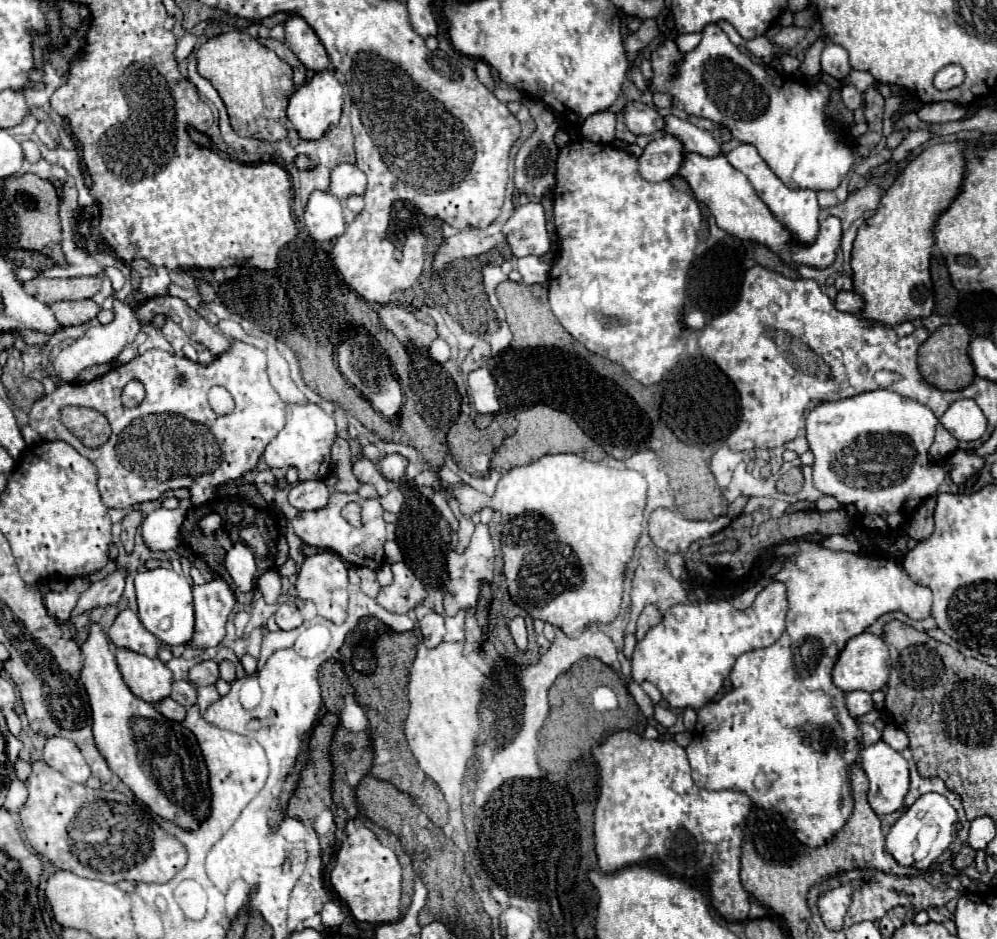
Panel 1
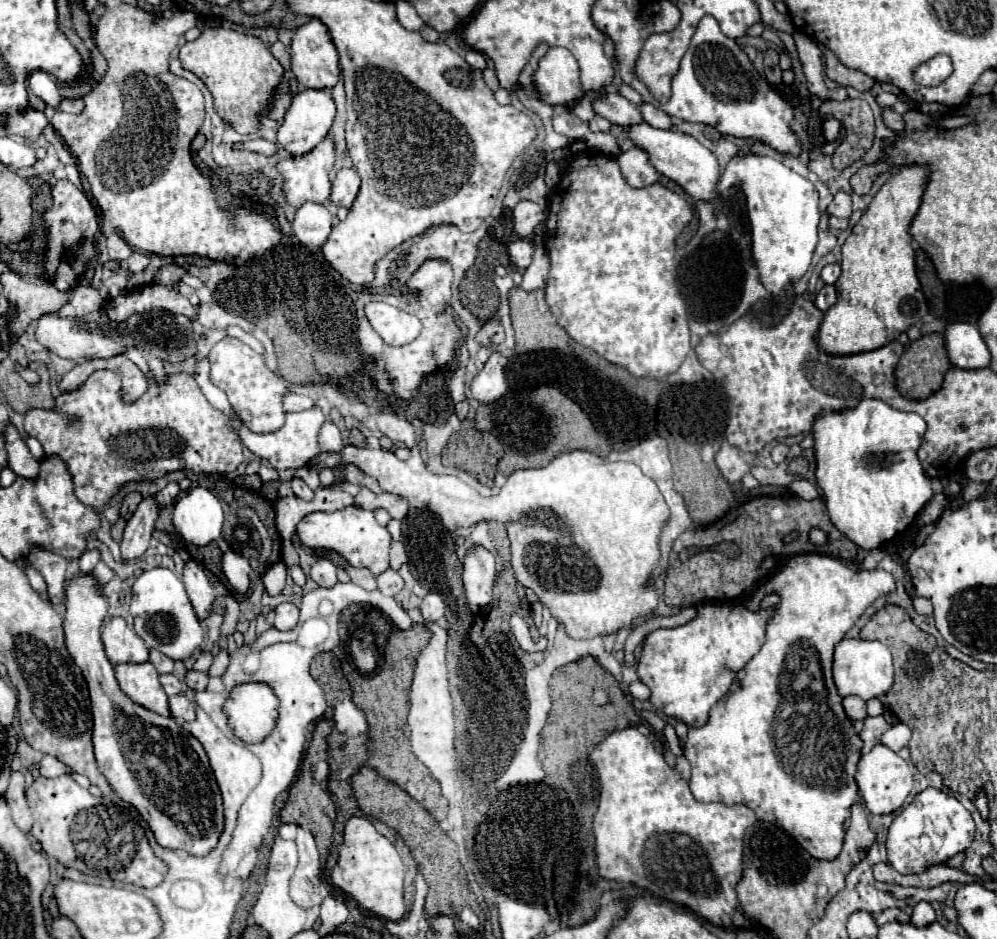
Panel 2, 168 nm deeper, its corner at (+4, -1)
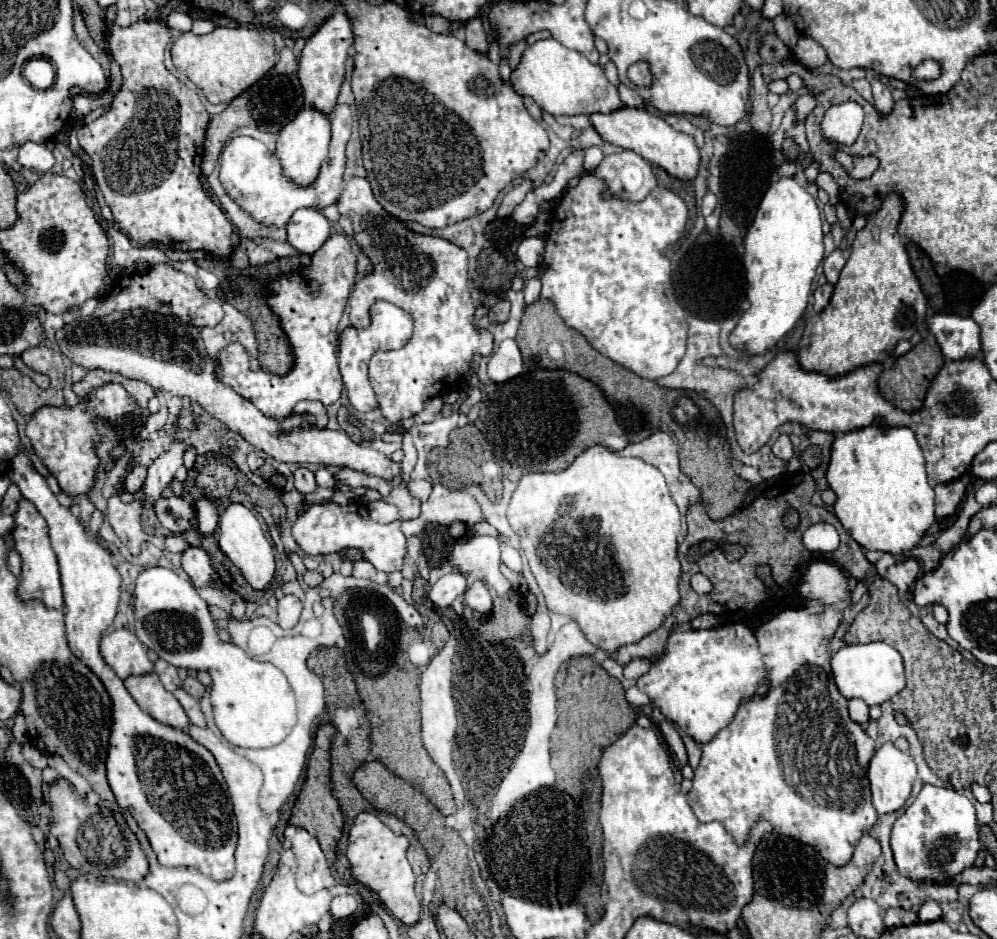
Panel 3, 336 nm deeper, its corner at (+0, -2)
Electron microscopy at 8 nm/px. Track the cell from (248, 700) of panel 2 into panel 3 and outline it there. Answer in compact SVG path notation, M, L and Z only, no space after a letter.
M161 566L145 568L135 580L133 602L135 602L133 604L135 634L149 650L153 650L159 658L167 660L169 664L173 664L177 668L193 668L193 670L209 672L215 724L229 744L243 746L243 748L271 748L271 746L279 744L293 730L293 726L297 722L295 696L293 696L293 690L291 690L285 674L269 662L255 660L243 648L239 648L231 642L219 640L209 606L197 594L197 590L193 588L193 584L189 580L183 580L169 568L161 568Z

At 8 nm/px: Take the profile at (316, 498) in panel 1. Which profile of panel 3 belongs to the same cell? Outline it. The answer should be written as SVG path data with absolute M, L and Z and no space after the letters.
M299 466L293 476L295 476L295 488L297 488L301 494L311 494L311 492L317 488L317 484L315 484L315 474L313 474L309 468Z

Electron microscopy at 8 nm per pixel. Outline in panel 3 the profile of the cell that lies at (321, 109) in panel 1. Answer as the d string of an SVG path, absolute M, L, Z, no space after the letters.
M303 108L299 116L295 116L295 120L287 124L277 138L275 154L283 168L283 176L289 178L299 188L309 188L317 180L321 164L327 160L329 140L331 140L329 118L323 116L321 112L315 112L315 108Z

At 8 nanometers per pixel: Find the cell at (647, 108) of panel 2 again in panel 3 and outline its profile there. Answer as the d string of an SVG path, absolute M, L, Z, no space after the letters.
M619 82L617 92L619 92L619 98L623 100L625 106L635 106L635 108L641 108L643 106L643 98L635 90L631 90L629 86L625 86L623 82Z

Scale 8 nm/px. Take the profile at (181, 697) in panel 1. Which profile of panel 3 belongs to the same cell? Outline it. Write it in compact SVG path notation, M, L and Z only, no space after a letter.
M159 658L159 660L155 662L155 672L157 672L157 676L159 676L161 682L163 682L163 686L165 686L169 692L173 692L175 688L179 688L181 680L179 680L177 668L175 668L173 664L169 664L169 662L165 662L165 660Z

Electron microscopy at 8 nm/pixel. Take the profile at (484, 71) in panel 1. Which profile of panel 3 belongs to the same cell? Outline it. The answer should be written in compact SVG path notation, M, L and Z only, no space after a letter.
M479 16L471 18L465 24L465 32L467 32L467 44L479 52L487 52L487 40L485 40L485 28L483 28L483 20Z

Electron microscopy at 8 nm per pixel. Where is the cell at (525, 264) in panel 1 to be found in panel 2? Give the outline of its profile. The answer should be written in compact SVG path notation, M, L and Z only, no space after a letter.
M511 243L509 245L509 257L511 263L519 269L525 271L531 265L531 253L533 253L533 245L531 243Z

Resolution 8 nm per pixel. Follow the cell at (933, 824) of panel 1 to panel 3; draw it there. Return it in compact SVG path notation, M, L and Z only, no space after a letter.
M925 784L915 802L895 820L891 830L891 850L897 868L905 878L931 884L951 882L965 868L973 866L981 850L979 824L971 800L953 788Z

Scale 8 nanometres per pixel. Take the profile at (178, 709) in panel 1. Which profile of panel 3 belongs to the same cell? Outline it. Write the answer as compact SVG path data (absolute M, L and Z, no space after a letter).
M177 688L173 694L175 694L175 698L181 702L181 706L185 708L185 712L187 712L191 724L195 724L195 726L205 726L205 716L203 716L203 712L201 712L201 708L199 708L199 700L195 700L195 698L193 698L191 694L187 694L183 688Z

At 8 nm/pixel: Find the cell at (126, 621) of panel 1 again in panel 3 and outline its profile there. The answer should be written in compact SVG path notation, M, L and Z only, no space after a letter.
M125 628L103 636L101 656L105 656L105 662L121 680L153 672L153 662L147 658L147 648L133 632Z

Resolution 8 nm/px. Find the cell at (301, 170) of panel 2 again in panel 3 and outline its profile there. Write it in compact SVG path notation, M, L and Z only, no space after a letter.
M337 104L331 114L331 130L333 140L329 146L329 158L321 168L319 178L311 188L295 188L279 168L279 160L275 154L267 150L267 146L249 136L235 136L229 144L225 144L221 154L221 170L219 182L233 202L237 202L243 212L247 212L261 226L285 226L291 214L299 208L325 208L339 200L343 190L343 172L345 172L345 144L351 136L353 116L349 104Z

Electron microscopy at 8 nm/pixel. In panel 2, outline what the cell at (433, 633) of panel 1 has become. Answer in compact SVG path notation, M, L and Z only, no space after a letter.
M429 593L423 597L423 603L421 603L421 615L425 621L433 623L433 621L439 621L445 613L445 605L443 605L443 597L439 593Z

